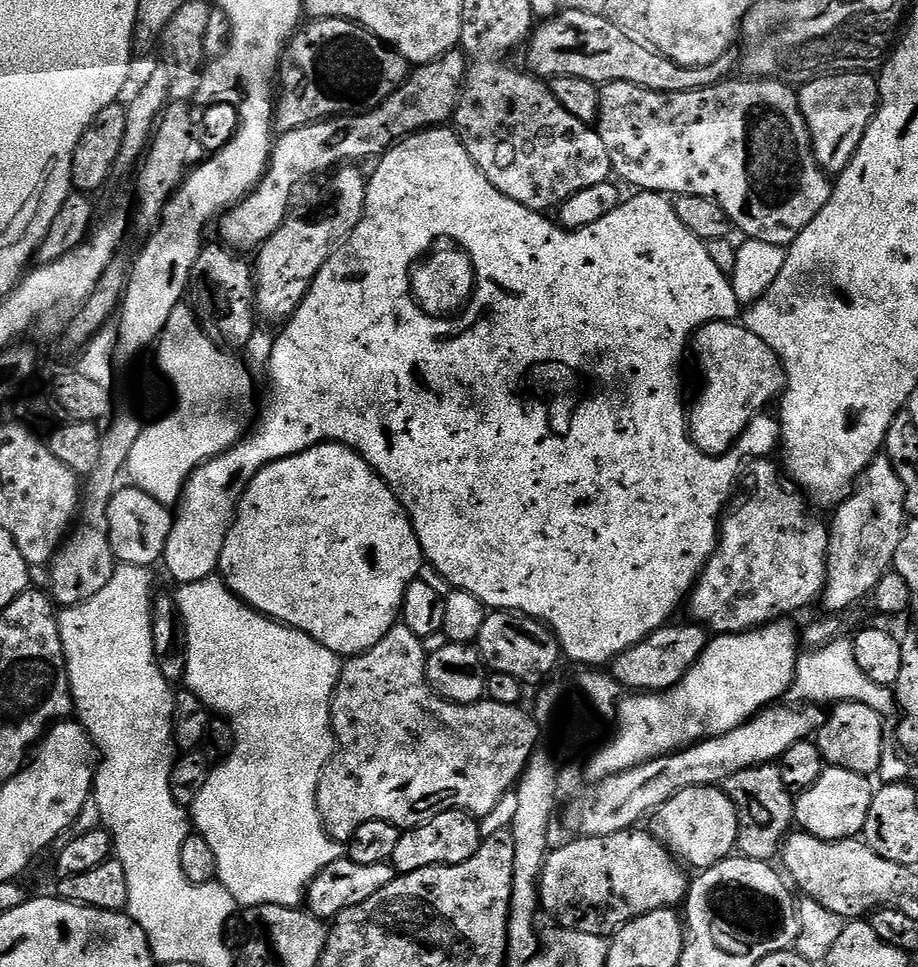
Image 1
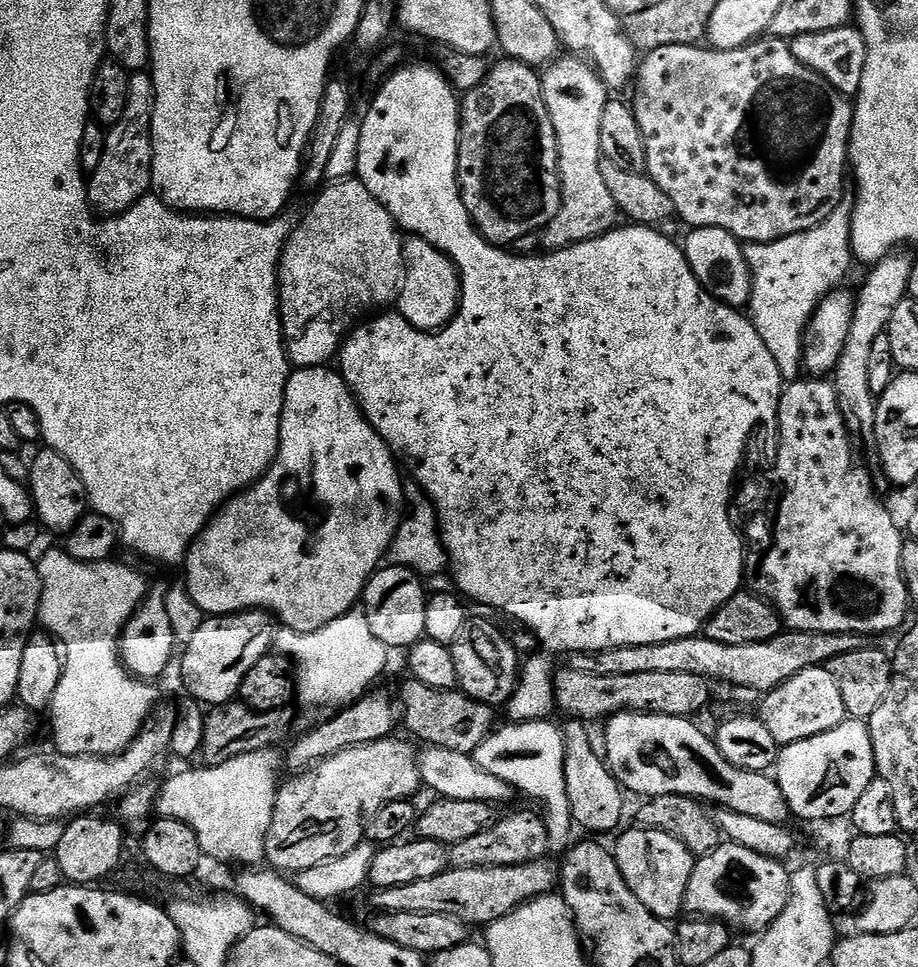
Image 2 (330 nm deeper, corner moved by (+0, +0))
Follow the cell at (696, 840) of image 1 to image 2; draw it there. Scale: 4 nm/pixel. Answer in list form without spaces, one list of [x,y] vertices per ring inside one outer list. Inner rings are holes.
[[[632,826],[629,832],[623,832],[619,833],[621,836],[613,846],[612,853],[619,873],[626,878],[626,886],[630,886],[634,898],[638,898],[638,902],[642,902],[650,914],[665,922],[675,921],[675,916],[681,915],[686,886],[690,886],[692,871],[696,868],[692,851],[662,830]]]

